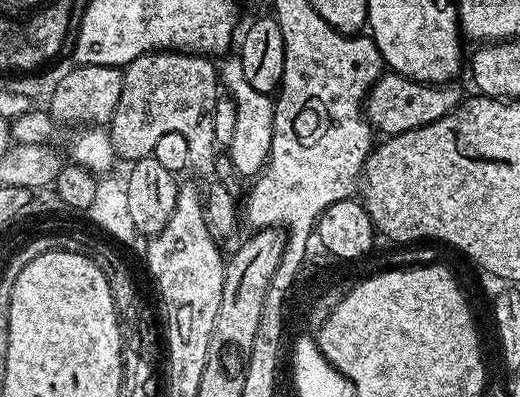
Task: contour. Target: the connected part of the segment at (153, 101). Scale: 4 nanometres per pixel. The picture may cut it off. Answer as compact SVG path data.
M157 50L147 52L134 62L125 64L124 85L118 98L118 106L110 121L110 135L117 157L121 161L131 162L150 156L162 134L182 134L190 146L188 163L191 171L196 171L204 180L211 181L215 174L214 160L218 153L218 145L214 138L214 106L218 99L218 68L211 64L209 57L204 54L185 54L175 50Z

